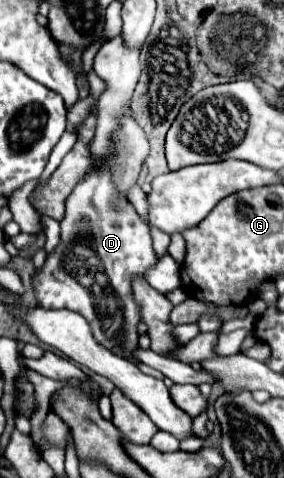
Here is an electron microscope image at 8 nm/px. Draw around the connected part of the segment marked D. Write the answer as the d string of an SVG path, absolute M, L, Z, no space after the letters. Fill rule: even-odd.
M121 37L107 41L93 61L95 73L105 81L105 91L97 101L97 125L89 143L93 167L77 183L65 201L65 217L59 221L61 237L53 253L47 255L41 271L33 275L37 305L45 309L71 309L81 313L91 325L99 345L133 363L133 351L139 347L137 325L141 307L133 297L133 277L145 277L155 267L151 227L135 211L129 199L113 183L111 167L115 157L115 131L127 117L127 107L141 75L139 51L125 49Z

